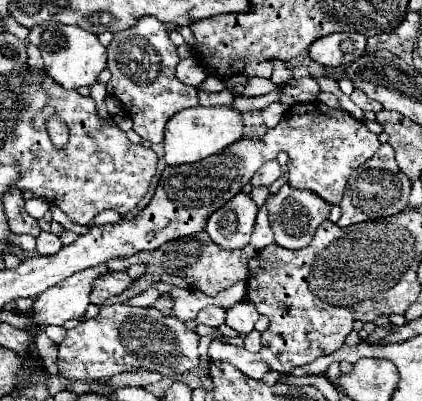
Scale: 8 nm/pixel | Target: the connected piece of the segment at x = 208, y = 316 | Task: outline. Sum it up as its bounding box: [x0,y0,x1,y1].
[186,306,226,330]

